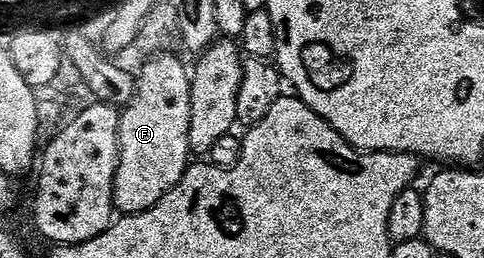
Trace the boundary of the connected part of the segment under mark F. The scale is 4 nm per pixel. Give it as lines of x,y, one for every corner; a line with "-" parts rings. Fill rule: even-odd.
170,52
148,57
144,66
137,70
133,100
122,107
119,116
119,167
115,177
115,208
120,215
140,214
156,206
181,180
192,157
189,144
191,74
177,55

